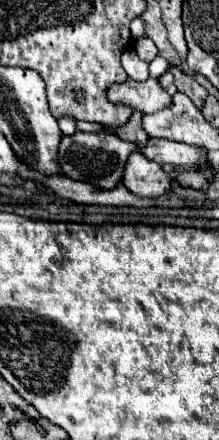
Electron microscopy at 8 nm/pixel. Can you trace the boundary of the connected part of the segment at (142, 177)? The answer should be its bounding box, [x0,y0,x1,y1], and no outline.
[122,152,172,196]

